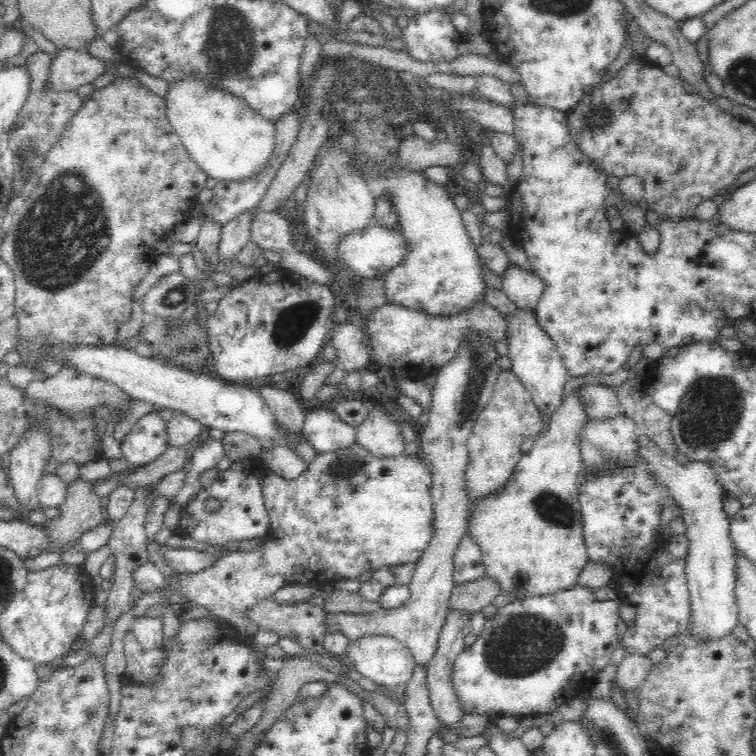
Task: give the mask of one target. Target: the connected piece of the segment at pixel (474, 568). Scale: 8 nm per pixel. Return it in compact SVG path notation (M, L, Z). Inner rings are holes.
M468 535L462 537L457 551L453 556L454 587L462 583L478 580L485 575L486 569L482 562L482 555L478 550L478 543L474 543Z

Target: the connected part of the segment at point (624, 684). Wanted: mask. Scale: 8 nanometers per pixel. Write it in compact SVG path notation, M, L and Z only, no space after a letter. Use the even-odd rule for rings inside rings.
M638 653L626 655L620 665L617 666L614 679L615 686L620 688L624 694L630 691L636 697L650 669L651 663L648 656L642 657Z

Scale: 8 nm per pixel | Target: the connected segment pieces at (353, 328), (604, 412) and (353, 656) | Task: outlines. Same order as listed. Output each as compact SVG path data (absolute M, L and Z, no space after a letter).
M332 319L327 341L336 349L336 370L324 380L324 384L341 385L348 372L368 366L371 346L363 329L353 323L340 323Z
M586 384L577 392L590 419L605 421L620 413L614 387L602 384Z
M384 635L363 636L358 640L351 640L345 650L355 669L365 679L376 683L378 687L396 687L403 689L412 678L416 663L410 649L394 637Z

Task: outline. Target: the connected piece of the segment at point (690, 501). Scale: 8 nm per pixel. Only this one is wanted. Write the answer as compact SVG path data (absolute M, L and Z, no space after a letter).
M641 431L638 434L638 454L641 458L644 458L649 464L652 464L655 467L655 476L657 476L658 480L661 480L662 484L669 486L670 488L670 498L676 499L677 506L680 506L683 513L684 522L688 525L686 535L689 538L689 549L687 552L686 559L686 574L687 574L687 587L689 588L689 601L691 604L691 618L689 620L689 630L690 637L692 639L696 639L696 641L715 641L716 639L724 638L726 635L729 635L734 628L738 625L738 605L736 602L736 597L734 596L734 586L736 584L736 579L734 578L734 546L733 540L730 536L729 524L728 524L728 516L724 513L724 508L722 507L723 502L723 488L720 483L718 483L718 477L710 471L710 467L708 467L708 463L698 463L694 461L688 461L686 466L680 466L680 464L676 463L674 457L667 456L664 452L662 452L656 443L653 442L649 436L642 433Z

